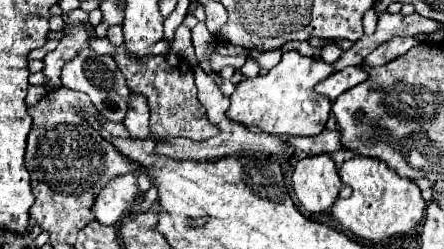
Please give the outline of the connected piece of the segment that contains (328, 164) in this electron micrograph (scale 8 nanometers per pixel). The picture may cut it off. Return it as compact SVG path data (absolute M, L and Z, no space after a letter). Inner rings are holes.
M329 155L301 159L295 165L291 179L299 205L309 213L325 213L337 199L351 195L351 189L343 185Z

